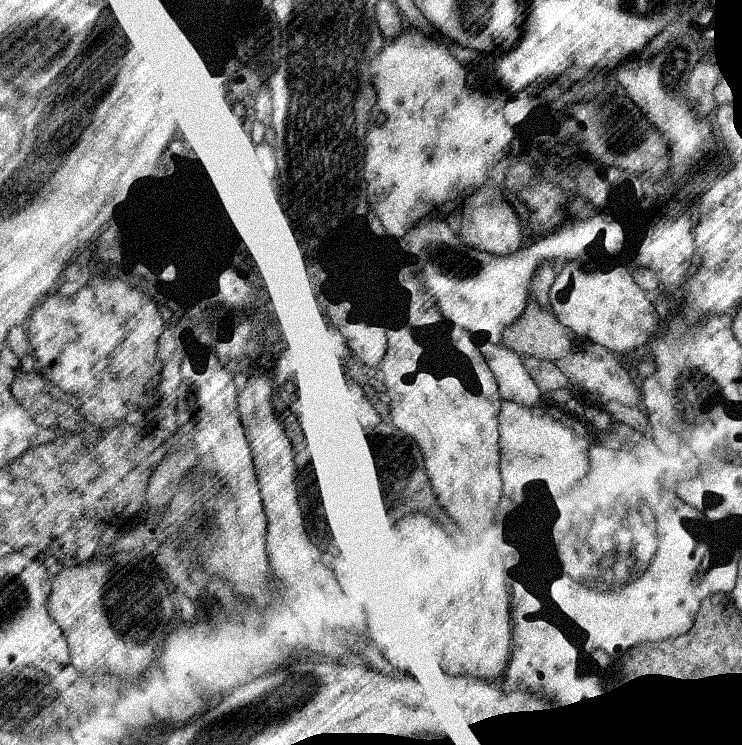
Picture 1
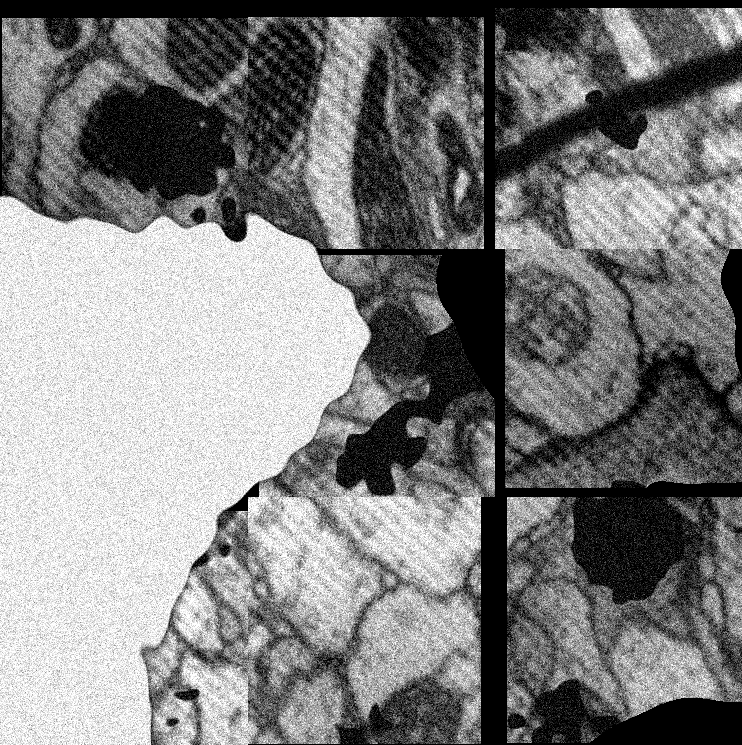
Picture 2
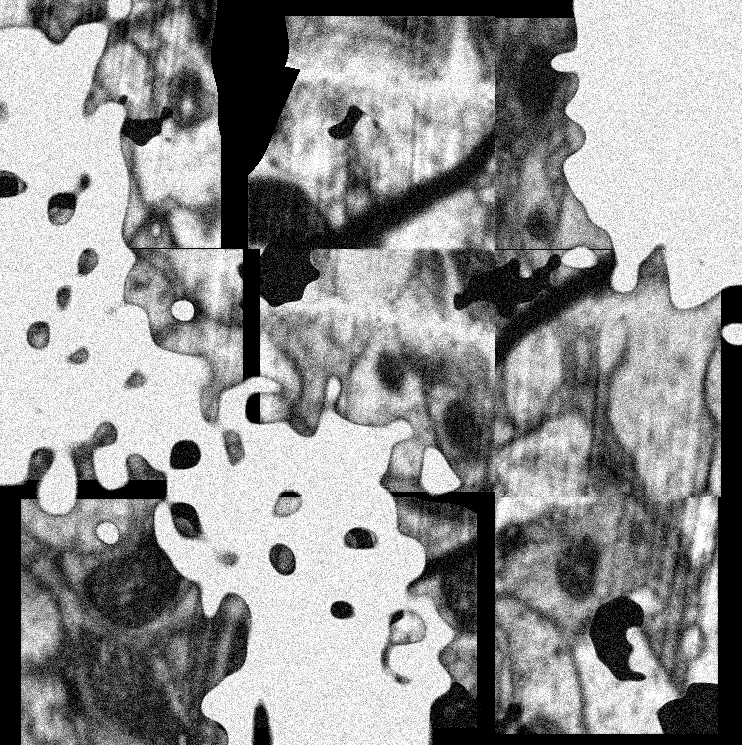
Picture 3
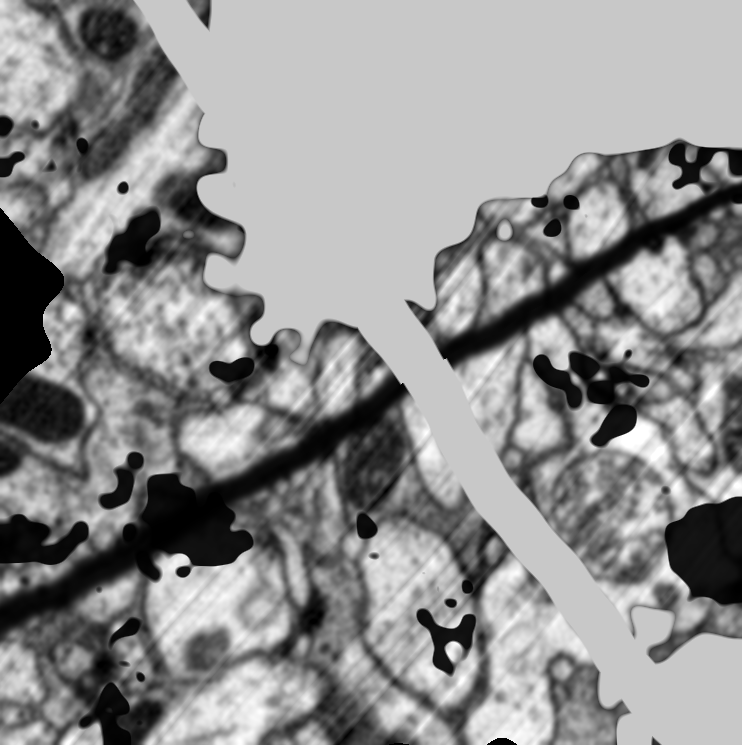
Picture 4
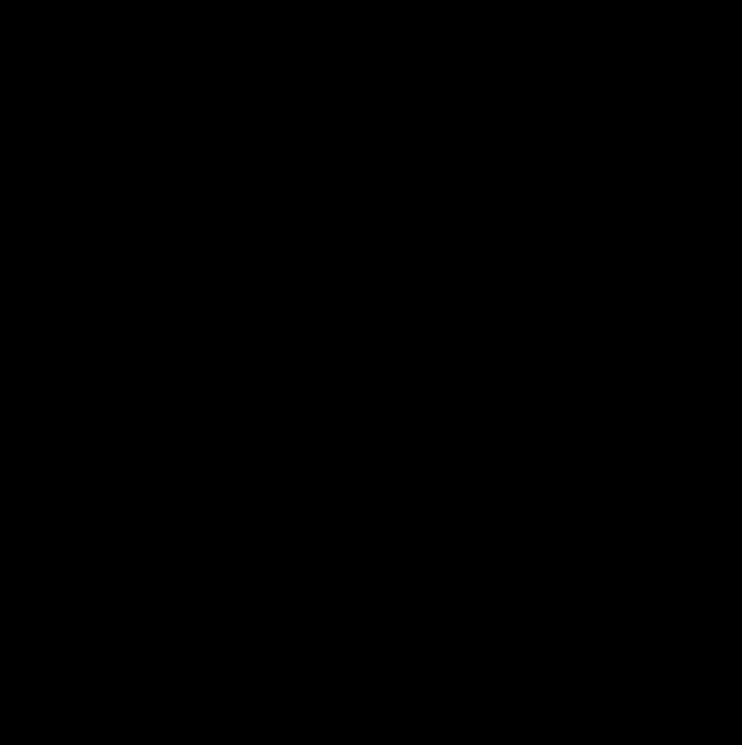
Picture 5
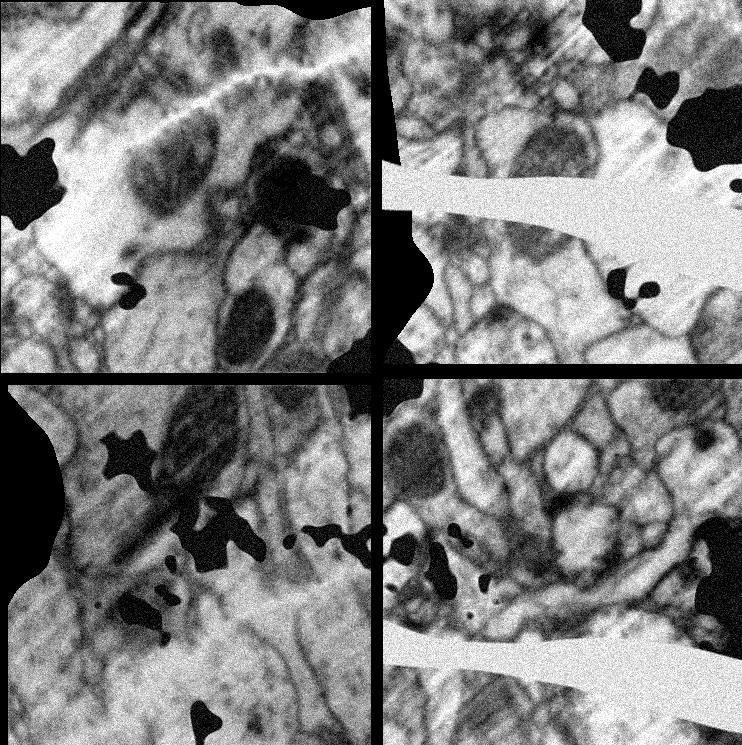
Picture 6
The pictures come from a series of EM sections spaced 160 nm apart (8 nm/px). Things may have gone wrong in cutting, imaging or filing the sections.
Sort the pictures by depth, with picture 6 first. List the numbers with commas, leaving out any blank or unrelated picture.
6, 2, 3, 4, 1

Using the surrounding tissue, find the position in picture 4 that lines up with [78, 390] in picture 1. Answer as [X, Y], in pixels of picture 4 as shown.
[150, 372]

